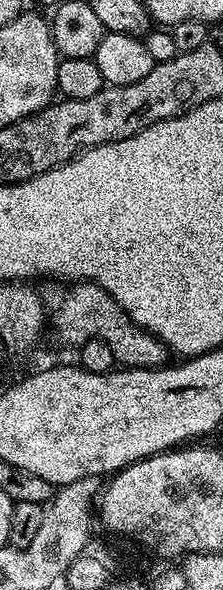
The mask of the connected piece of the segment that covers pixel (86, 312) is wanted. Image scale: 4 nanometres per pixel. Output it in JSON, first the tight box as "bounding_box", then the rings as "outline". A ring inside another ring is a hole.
{"bounding_box":[52,281,168,368],"outline":[[[78,281],[62,299],[58,312],[52,315],[52,331],[62,343],[67,343],[71,349],[77,348],[90,339],[103,338],[112,349],[115,360],[123,368],[161,366],[167,359],[168,349],[154,335],[148,334],[134,324],[131,324],[116,301],[104,288],[95,283]]]}

